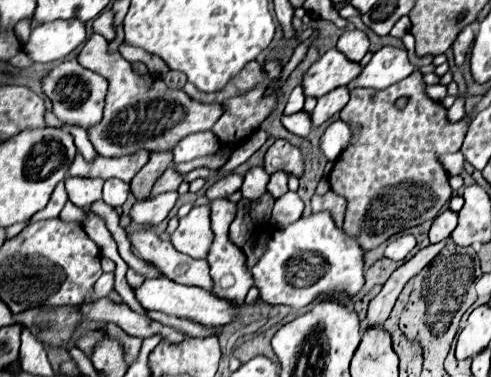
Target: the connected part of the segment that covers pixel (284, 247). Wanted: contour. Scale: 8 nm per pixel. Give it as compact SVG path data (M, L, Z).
M326 211L300 217L284 229L264 227L262 231L270 237L268 249L252 269L252 275L266 303L304 309L318 299L328 299L338 293L354 297L364 287L364 251L360 251L356 239L344 235L344 231L334 225Z

